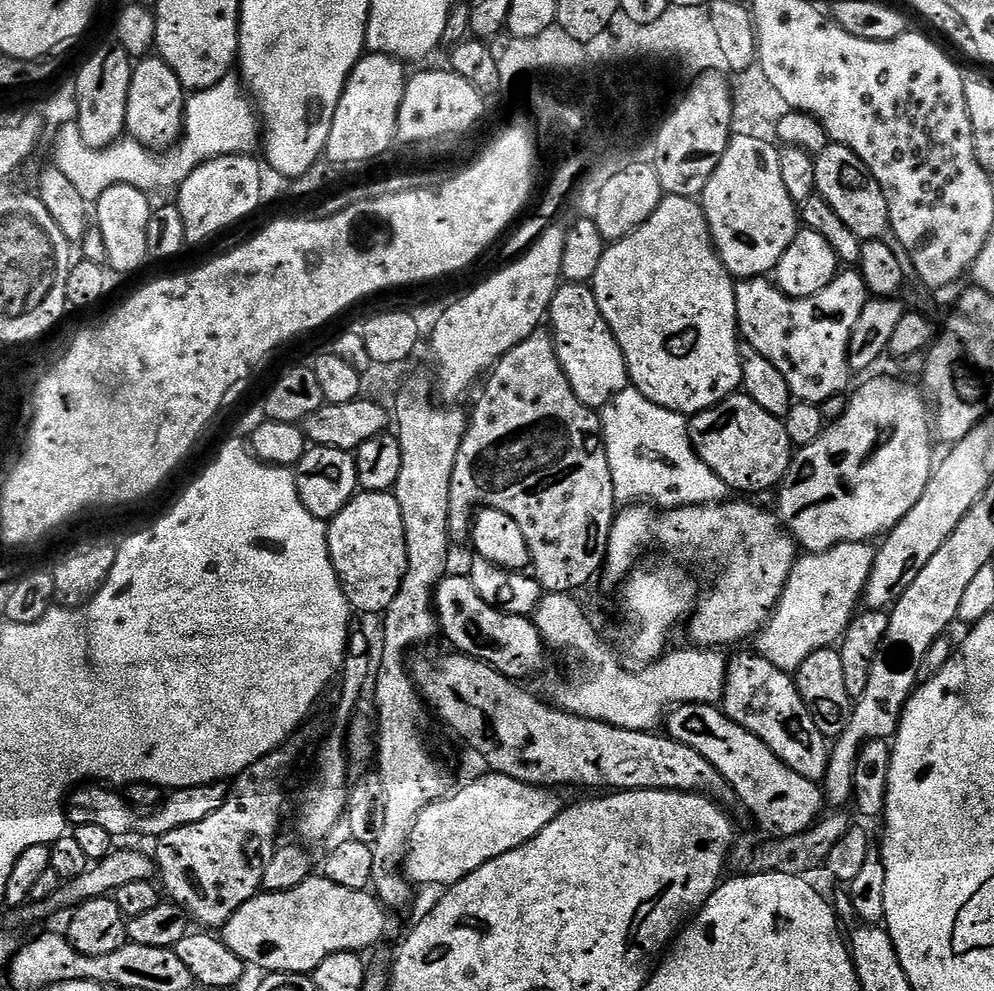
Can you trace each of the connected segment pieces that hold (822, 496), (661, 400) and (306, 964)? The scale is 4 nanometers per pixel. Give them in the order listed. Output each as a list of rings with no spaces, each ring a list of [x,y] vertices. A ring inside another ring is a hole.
[[[876,376],[873,380],[866,381],[856,393],[854,393],[855,391],[851,393],[848,408],[840,415],[840,419],[829,423],[819,438],[799,449],[793,455],[792,465],[788,468],[788,473],[784,475],[784,479],[778,488],[778,493],[780,492],[778,515],[784,527],[791,532],[797,545],[805,553],[828,552],[834,545],[841,542],[875,541],[875,536],[880,538],[889,533],[894,526],[898,526],[898,522],[902,518],[906,518],[906,514],[910,514],[910,510],[914,510],[914,506],[918,506],[918,498],[922,498],[934,469],[934,459],[932,460],[934,424],[930,419],[929,401],[926,399],[925,393],[919,387],[917,388],[912,384],[903,384],[900,380],[891,380],[888,376]]]
[[[665,195],[658,210],[654,210],[638,230],[609,243],[590,287],[594,298],[598,298],[602,318],[606,318],[626,358],[631,387],[650,398],[650,402],[691,418],[721,404],[743,385],[742,337],[736,322],[736,284],[720,261],[704,209],[693,197]]]
[[[313,874],[306,878],[306,882],[302,882],[298,886],[294,886],[294,890],[286,890],[285,892],[266,892],[261,891],[254,898],[250,898],[250,902],[246,902],[237,910],[234,915],[229,918],[222,929],[222,939],[224,945],[243,960],[245,965],[261,968],[261,973],[271,974],[274,972],[294,972],[297,974],[310,974],[318,966],[322,966],[322,962],[326,962],[326,958],[330,958],[330,954],[338,954],[339,952],[358,952],[367,953],[367,948],[372,948],[384,935],[388,932],[388,916],[389,909],[380,903],[379,899],[371,891],[368,890],[349,890],[347,886],[338,886],[338,882],[330,882],[327,876],[323,874]]]

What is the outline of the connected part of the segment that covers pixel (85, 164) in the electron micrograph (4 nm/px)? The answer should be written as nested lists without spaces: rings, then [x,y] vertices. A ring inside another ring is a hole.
[[[229,74],[226,78],[222,78],[222,82],[201,92],[193,92],[187,97],[184,106],[184,131],[180,139],[167,150],[159,152],[145,148],[131,138],[121,138],[115,144],[105,148],[95,148],[85,142],[82,138],[82,130],[75,123],[57,127],[54,134],[56,134],[54,166],[62,170],[62,174],[66,174],[67,180],[78,189],[78,194],[82,194],[84,200],[94,202],[102,198],[102,194],[110,190],[110,186],[119,184],[129,184],[149,194],[160,192],[163,188],[176,190],[182,182],[186,182],[186,178],[190,178],[190,174],[194,174],[194,170],[198,170],[198,166],[202,166],[208,160],[219,156],[243,156],[255,153],[262,144],[262,120],[258,115],[253,97],[246,91],[241,77]]]

